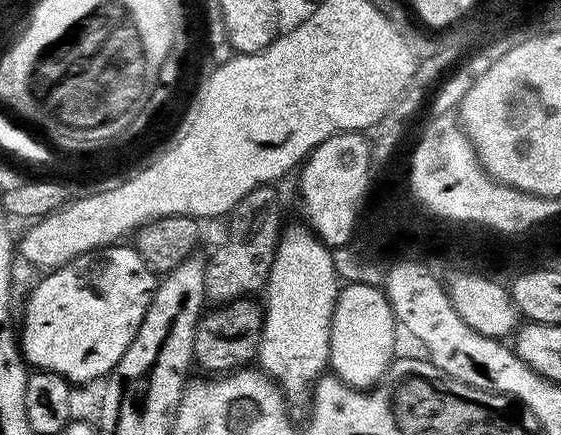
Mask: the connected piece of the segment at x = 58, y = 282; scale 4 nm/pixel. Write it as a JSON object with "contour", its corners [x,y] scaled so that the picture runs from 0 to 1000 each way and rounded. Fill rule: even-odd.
{"contour":[[[193,566],[152,589],[137,589],[127,605],[111,607],[105,616],[86,623],[82,632],[78,632],[84,637],[50,676],[48,701],[41,708],[41,754],[37,745],[37,761],[32,766],[30,779],[34,784],[34,798],[41,805],[41,825],[48,830],[57,848],[100,855],[102,862],[125,874],[128,885],[141,887],[141,883],[159,880],[160,874],[178,871],[176,876],[182,876],[205,848],[209,832],[216,832],[216,814],[223,814],[223,805],[230,805],[230,786],[237,786],[237,777],[258,731],[258,713],[266,703],[269,678],[276,671],[280,651],[278,628],[264,616],[260,602],[251,593],[251,584],[242,579],[239,568],[219,568],[221,566]]]}

